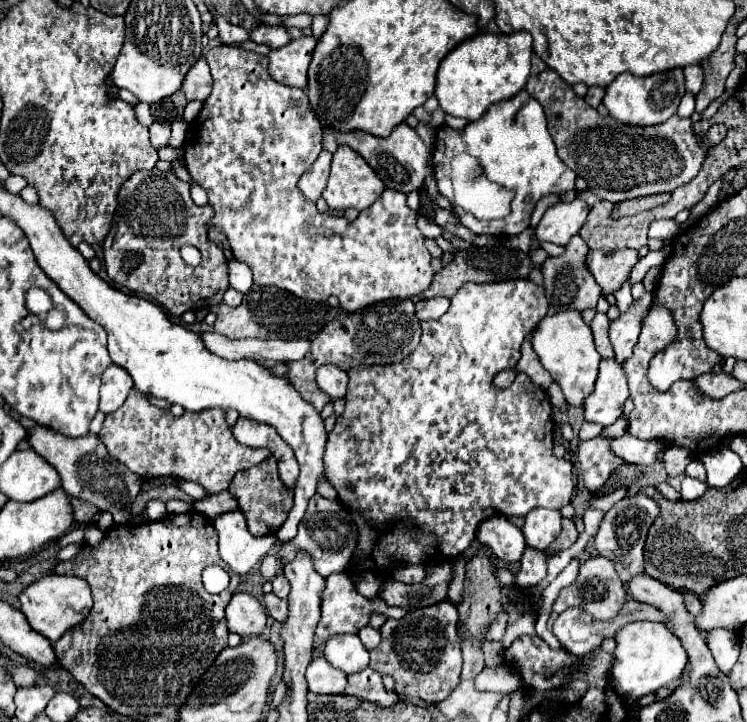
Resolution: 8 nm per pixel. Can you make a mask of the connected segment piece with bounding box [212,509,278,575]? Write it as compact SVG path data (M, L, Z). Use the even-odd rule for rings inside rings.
M240 509L216 515L212 525L220 537L220 557L238 575L246 575L278 543L274 535L260 539L254 537L246 527L246 519Z

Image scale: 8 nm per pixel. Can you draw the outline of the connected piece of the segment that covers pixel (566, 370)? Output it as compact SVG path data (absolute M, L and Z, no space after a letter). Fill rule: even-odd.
M562 311L554 315L546 315L532 333L532 349L536 351L544 369L552 375L552 381L560 385L566 403L574 407L582 407L584 399L594 391L594 381L598 377L600 353L594 347L592 329L582 321L580 311Z

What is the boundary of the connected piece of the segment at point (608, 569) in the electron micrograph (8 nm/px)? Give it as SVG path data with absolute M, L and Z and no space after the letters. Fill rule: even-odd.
M598 555L598 557L588 559L584 565L580 565L580 573L578 573L576 581L560 591L560 595L554 603L554 613L558 615L558 613L566 611L568 607L578 607L578 609L590 613L594 619L612 619L622 609L624 601L626 601L626 589L624 589L620 577L616 575L616 571L612 569L612 561Z

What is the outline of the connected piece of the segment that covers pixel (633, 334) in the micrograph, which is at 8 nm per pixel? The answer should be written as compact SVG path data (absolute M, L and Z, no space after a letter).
M646 291L638 301L632 303L632 307L626 313L622 313L616 321L610 323L610 341L620 363L632 357L632 347L638 341L642 321L650 309L650 297L652 293Z

